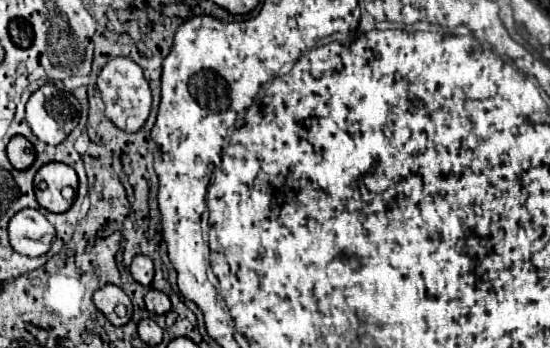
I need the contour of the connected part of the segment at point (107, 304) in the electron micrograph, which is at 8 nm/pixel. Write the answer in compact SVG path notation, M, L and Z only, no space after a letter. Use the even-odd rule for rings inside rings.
M107 283L103 287L99 287L93 293L93 303L95 307L113 323L113 325L125 325L131 319L133 313L133 305L129 301L129 297L113 283ZM117 305L125 307L125 313L117 313Z

